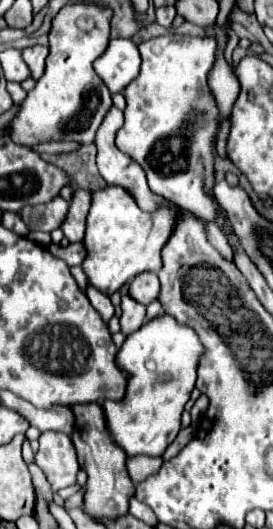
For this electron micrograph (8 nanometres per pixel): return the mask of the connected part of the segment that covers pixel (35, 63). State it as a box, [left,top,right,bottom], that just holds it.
[23,45,49,81]

